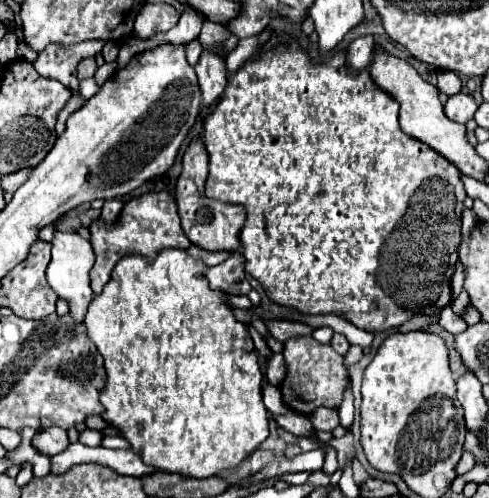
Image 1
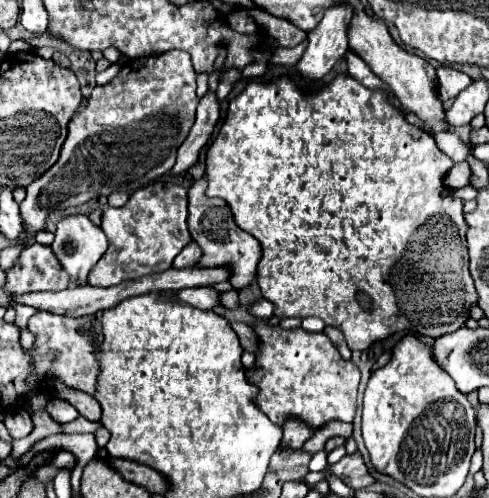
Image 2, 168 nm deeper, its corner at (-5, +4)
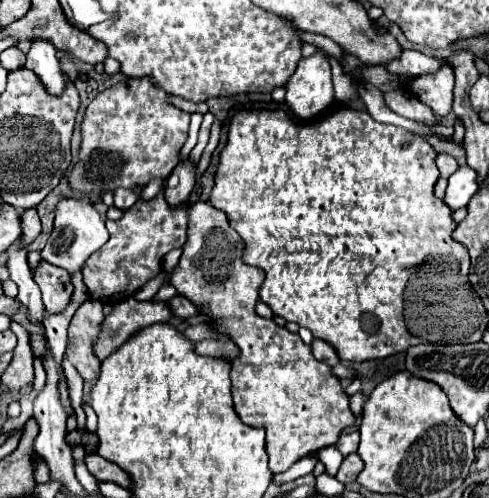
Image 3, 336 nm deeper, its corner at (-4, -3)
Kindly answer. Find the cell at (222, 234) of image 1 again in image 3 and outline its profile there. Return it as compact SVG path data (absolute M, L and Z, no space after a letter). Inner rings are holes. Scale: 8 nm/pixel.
M205 201L193 203L189 207L189 239L183 247L179 265L171 273L171 285L177 289L177 293L203 307L203 313L213 319L213 325L239 345L241 355L237 361L231 361L231 393L235 411L243 423L263 427L267 431L269 469L273 473L283 473L301 457L335 445L341 431L355 423L355 415L349 409L349 395L343 391L339 377L333 375L333 369L327 363L317 361L311 355L311 347L305 345L299 335L289 333L285 327L279 327L277 323L255 313L261 283L263 271L243 263L243 241L235 231L231 231L227 215Z

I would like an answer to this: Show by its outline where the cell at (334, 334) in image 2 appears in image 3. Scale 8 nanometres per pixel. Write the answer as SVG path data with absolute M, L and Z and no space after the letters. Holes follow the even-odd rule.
M313 339L311 347L313 347L313 355L315 355L315 359L325 361L325 363L327 363L327 365L331 365L331 367L339 365L339 361L341 361L341 359L339 359L337 351L335 351L333 347L329 347L329 343L327 343L327 341L323 341L323 339Z

